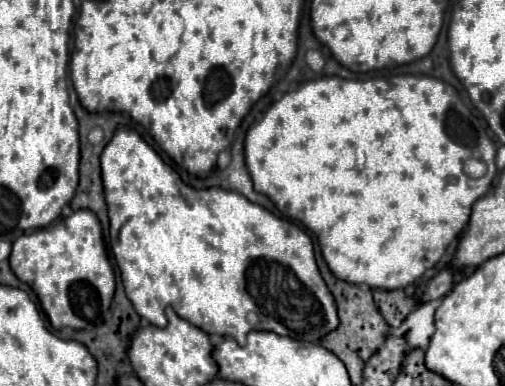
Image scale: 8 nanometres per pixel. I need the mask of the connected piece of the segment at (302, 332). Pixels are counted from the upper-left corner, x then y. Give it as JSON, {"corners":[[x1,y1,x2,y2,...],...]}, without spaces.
{"corners":[[117,126,101,152,101,178,109,210,109,242,125,284,127,298,139,316,163,328,165,308,171,306,181,318,207,334,233,336,241,346,251,330,271,330,315,342,337,328,337,308,325,286,313,254,313,242,297,224,283,220,259,204,249,202,235,190,191,188,165,160,131,128]]}

